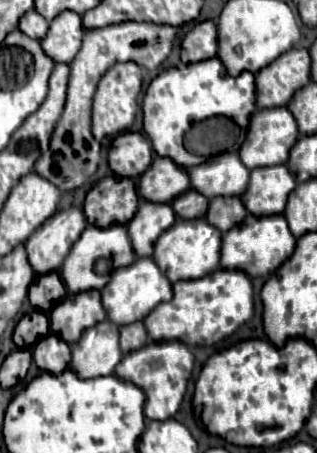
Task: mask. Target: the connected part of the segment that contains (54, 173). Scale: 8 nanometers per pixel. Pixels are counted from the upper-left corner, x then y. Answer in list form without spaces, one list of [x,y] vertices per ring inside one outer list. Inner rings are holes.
[[[123,21],[117,25],[85,31],[83,47],[75,55],[75,59],[69,63],[71,77],[67,87],[65,109],[53,131],[49,151],[35,165],[35,171],[43,179],[57,185],[59,191],[73,191],[81,187],[89,177],[95,175],[99,157],[101,157],[101,145],[95,141],[91,133],[91,99],[99,79],[113,63],[119,63],[119,61],[137,61],[137,65],[149,71],[157,69],[169,57],[175,35],[177,35],[177,29],[171,25],[135,23],[135,21]]]

